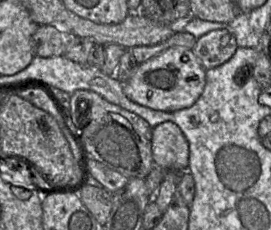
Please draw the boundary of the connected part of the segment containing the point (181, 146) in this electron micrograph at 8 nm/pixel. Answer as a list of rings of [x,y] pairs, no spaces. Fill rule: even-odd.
[[[166,121],[152,128],[152,156],[155,167],[163,171],[187,171],[189,146],[175,123]]]

